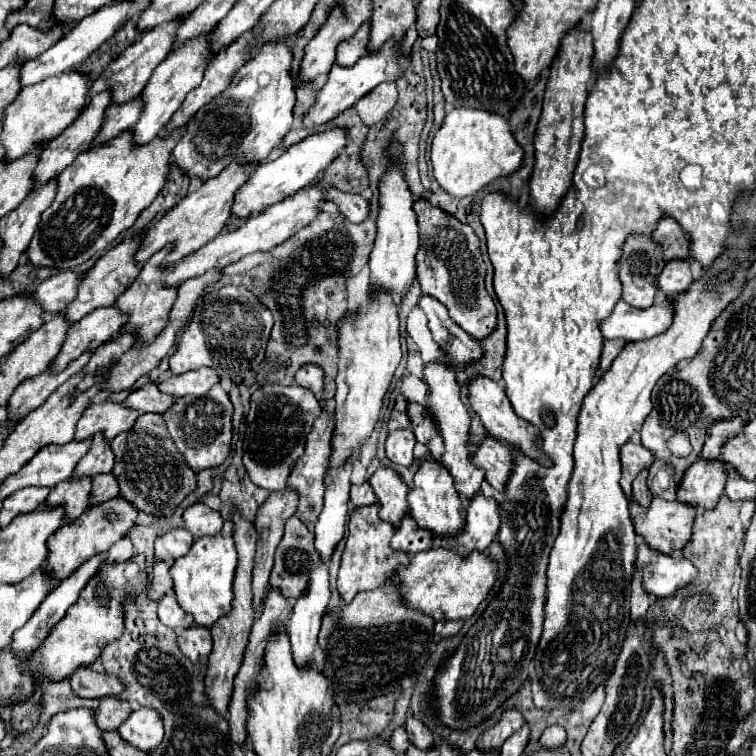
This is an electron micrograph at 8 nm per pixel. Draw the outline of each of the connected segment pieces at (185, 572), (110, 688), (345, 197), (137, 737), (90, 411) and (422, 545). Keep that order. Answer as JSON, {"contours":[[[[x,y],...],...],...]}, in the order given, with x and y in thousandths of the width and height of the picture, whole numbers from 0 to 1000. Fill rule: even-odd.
{"contours":[[[[262,710],[251,729],[233,739],[225,750],[230,782],[238,803],[257,816],[257,821],[278,832],[291,813],[302,811],[307,800],[307,763],[312,755],[312,726],[307,710]]],[[[103,885],[93,896],[95,914],[108,914],[114,925],[135,925],[140,919],[159,919],[167,909],[159,896],[143,890],[124,890],[119,885]]],[[[437,247],[431,253],[431,266],[442,269],[447,274],[447,279],[466,295],[479,295],[487,287],[489,269],[481,261],[471,258],[471,255],[455,255],[444,247]]],[[[185,935],[183,940],[175,940],[169,946],[169,951],[156,962],[156,970],[180,991],[196,996],[206,991],[217,975],[214,948],[206,938]]],[[[146,530],[119,533],[101,560],[98,583],[111,583],[127,573],[135,573],[140,583],[148,583],[156,573],[169,570],[180,552],[183,546],[164,541],[164,536],[151,536]]],[[[534,684],[532,694],[524,700],[516,724],[521,729],[534,729],[537,734],[548,734],[553,729],[566,729],[571,726],[571,702],[561,702],[550,694],[550,689],[545,689],[545,684]]]]}

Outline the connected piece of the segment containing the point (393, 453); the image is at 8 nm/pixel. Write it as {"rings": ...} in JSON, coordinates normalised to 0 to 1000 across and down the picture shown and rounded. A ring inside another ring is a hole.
{"rings":[[[542,567],[519,570],[519,573],[513,573],[513,581],[508,586],[511,604],[524,615],[542,618],[548,612],[548,602],[545,602],[548,589],[550,589],[550,581],[545,578]]]}

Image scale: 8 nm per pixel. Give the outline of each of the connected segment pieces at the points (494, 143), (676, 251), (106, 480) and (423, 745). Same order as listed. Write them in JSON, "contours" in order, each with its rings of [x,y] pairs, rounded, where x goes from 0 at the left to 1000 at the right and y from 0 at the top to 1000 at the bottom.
{"contours":[[[[601,142],[590,152],[582,173],[574,179],[569,202],[574,234],[598,261],[624,261],[653,237],[680,229],[693,205],[664,152],[616,142]]],[[[876,290],[862,306],[862,319],[873,321],[878,345],[913,340],[913,311],[889,290]]],[[[148,626],[122,634],[122,649],[119,649],[119,668],[122,671],[135,668],[143,660],[151,660],[153,655],[156,655],[156,642],[153,642],[153,634],[148,631]]],[[[540,946],[540,948],[537,948],[534,962],[537,962],[537,970],[540,970],[542,980],[545,980],[553,991],[569,991],[569,988],[574,985],[574,975],[571,975],[569,964],[566,964],[556,951],[550,951],[548,946]]]]}

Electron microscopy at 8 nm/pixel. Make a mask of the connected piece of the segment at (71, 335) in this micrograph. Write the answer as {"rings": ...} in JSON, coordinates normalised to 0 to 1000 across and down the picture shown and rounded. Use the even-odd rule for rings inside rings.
{"rings":[[[138,406],[122,411],[122,417],[111,419],[111,425],[103,425],[90,435],[82,462],[69,478],[66,491],[79,493],[111,464],[124,464],[132,456],[143,454],[146,446],[153,446],[159,440],[159,433],[167,422],[169,419],[164,419],[164,414],[159,414],[153,406]]]}

